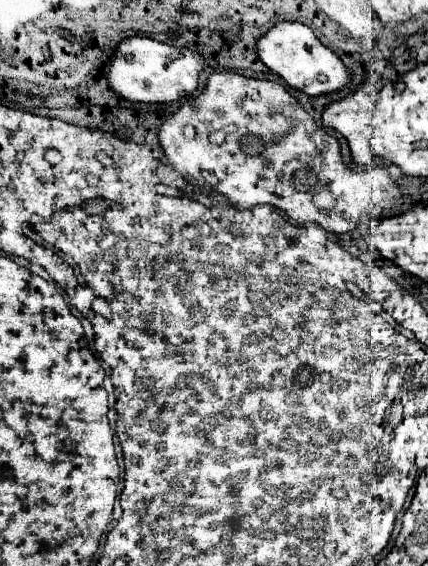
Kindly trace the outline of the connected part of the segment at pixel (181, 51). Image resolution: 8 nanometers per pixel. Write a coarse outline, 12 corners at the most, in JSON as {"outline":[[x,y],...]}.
{"outline":[[146,37],[118,45],[110,89],[172,103],[198,89],[206,59]]}

